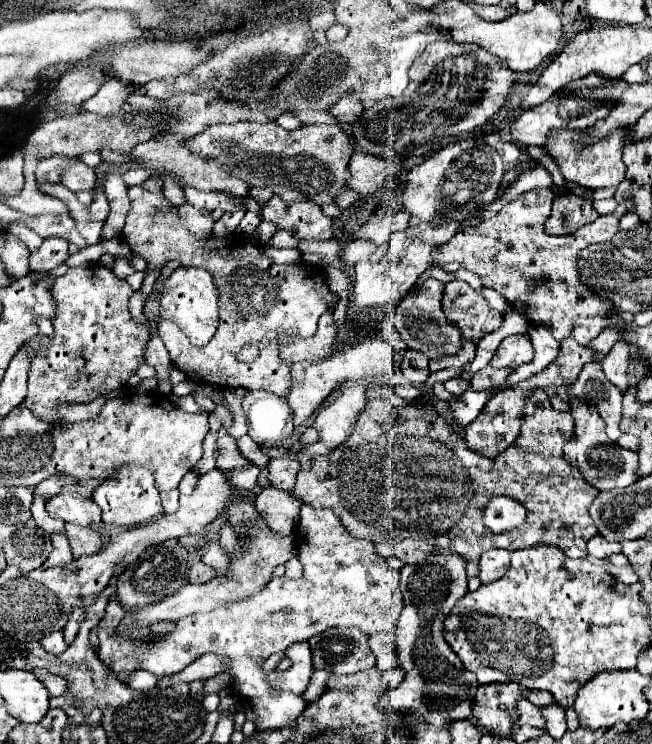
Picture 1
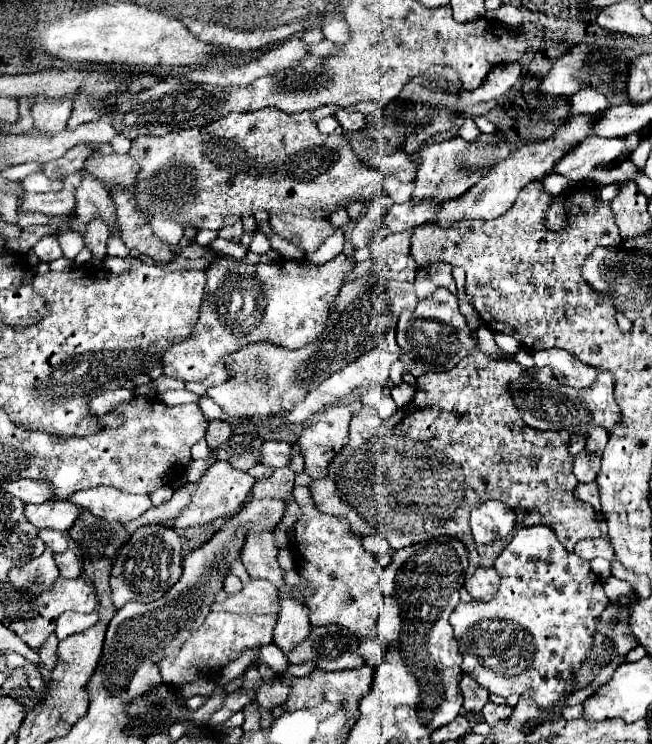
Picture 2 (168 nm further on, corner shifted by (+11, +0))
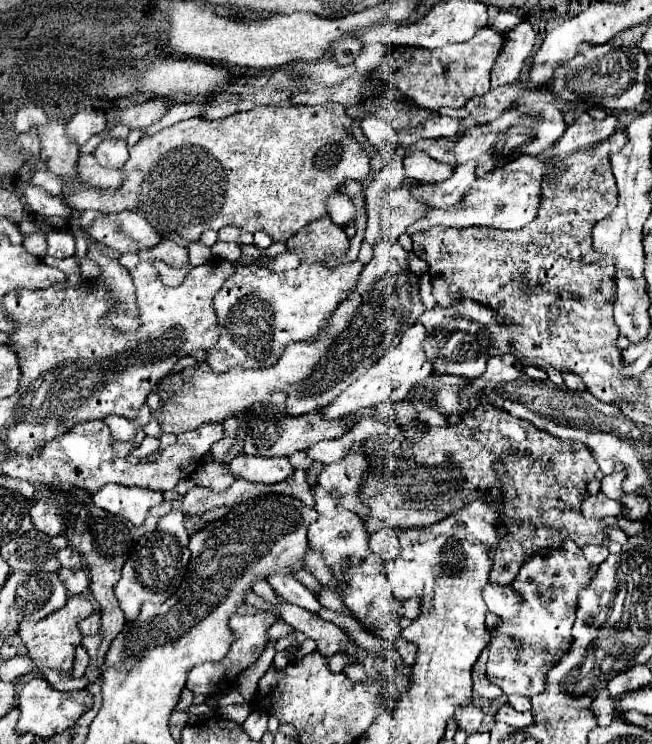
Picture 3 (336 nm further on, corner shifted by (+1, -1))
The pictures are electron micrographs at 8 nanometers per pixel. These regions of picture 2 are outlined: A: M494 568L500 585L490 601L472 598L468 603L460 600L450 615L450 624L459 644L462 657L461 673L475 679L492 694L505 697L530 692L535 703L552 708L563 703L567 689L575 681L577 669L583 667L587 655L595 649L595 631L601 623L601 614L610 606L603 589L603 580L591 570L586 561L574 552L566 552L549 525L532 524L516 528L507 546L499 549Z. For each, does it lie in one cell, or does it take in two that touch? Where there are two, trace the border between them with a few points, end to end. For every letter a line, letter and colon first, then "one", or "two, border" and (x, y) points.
A: one

